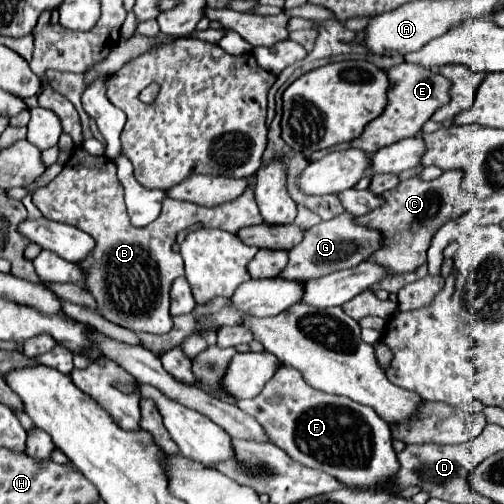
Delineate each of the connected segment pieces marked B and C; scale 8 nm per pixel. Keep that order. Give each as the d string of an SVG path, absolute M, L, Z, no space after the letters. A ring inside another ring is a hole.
M46 85L38 95L38 103L40 107L50 109L58 115L62 131L68 133L74 141L74 153L66 161L64 169L46 187L34 191L34 205L46 219L74 225L94 237L94 253L86 257L84 265L80 265L78 261L78 267L86 273L84 289L92 293L104 319L136 333L168 333L174 325L168 313L170 285L176 277L184 275L180 255L172 251L176 235L196 225L198 221L202 227L214 227L230 233L238 233L238 229L242 227L262 223L262 215L254 201L254 191L246 189L242 197L214 207L192 205L190 201L166 197L166 201L162 201L160 217L154 223L138 229L130 223L130 217L126 213L124 189L116 177L114 161L108 157L94 157L86 153L86 149L82 149L82 127L74 105L60 93L52 91L50 85Z
M444 171L434 181L422 181L420 177L412 177L400 181L394 189L382 195L384 203L370 211L368 215L356 217L358 225L368 229L376 229L382 235L382 247L374 251L366 261L382 265L388 275L412 273L420 265L426 263L426 251L434 233L450 221L454 215L454 197L460 193L462 173L460 171Z

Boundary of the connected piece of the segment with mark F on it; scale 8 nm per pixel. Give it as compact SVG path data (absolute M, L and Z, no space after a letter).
M280 365L274 377L264 385L262 393L256 399L246 399L236 403L246 415L254 417L266 437L270 437L270 443L284 449L288 457L298 461L304 467L310 469L322 469L324 473L330 473L336 481L342 483L342 487L352 489L352 491L388 491L392 485L400 463L398 457L392 449L392 433L388 425L374 413L374 409L354 403L348 397L338 397L338 395L328 395L322 391L312 389L304 377L300 375L298 369Z

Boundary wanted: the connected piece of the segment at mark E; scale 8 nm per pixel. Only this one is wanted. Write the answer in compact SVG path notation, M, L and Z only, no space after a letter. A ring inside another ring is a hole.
M400 63L400 65L394 65L392 69L388 69L388 79L390 79L390 91L388 91L386 111L378 119L370 121L370 125L366 125L360 139L338 145L338 147L342 147L342 149L356 147L356 149L372 155L382 147L388 147L396 141L416 135L422 129L422 125L434 115L434 111L450 101L450 95L448 95L450 81L436 69L422 69L420 65Z

